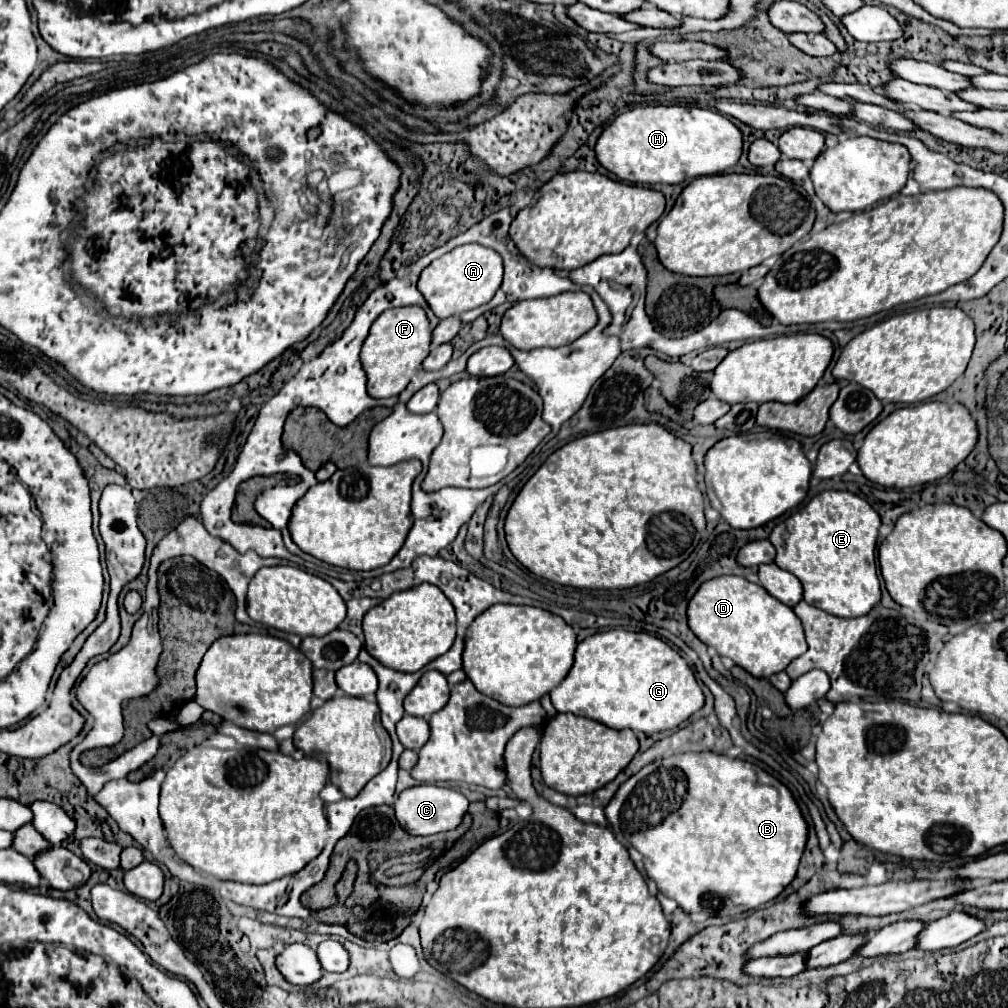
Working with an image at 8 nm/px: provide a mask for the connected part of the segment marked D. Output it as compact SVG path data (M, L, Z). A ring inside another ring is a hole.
M719 576L703 582L695 592L695 596L689 600L687 620L689 628L697 634L697 638L703 644L715 648L719 656L731 658L737 666L741 666L755 678L769 678L771 674L785 670L791 660L795 660L807 650L803 626L801 620L795 616L795 612L777 598L773 598L763 586L753 584L741 576Z

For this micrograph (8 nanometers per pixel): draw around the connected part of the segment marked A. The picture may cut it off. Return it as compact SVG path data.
M463 244L433 260L419 276L417 290L427 300L429 308L439 320L449 316L459 316L461 312L473 310L487 304L503 280L503 260L491 248L479 244Z

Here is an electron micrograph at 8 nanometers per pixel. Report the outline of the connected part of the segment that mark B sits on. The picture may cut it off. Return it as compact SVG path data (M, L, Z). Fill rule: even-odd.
M687 752L687 754L675 754L675 756L669 756L669 758L663 758L653 764L643 766L635 776L631 776L625 784L619 786L617 796L613 796L605 808L605 816L607 816L613 832L621 832L621 836L625 840L629 840L629 844L643 854L643 866L645 866L647 876L651 880L655 880L657 888L667 898L675 900L683 912L687 912L687 914L705 912L707 916L739 916L747 910L755 910L755 908L767 904L769 900L779 896L791 884L791 880L795 878L797 866L799 866L799 858L805 848L807 822L803 820L801 810L799 810L793 794L787 790L787 786L783 786L777 778L773 778L769 772L765 772L757 764L749 764L749 762L737 760L737 758L727 758L727 756L721 756L715 752L699 752L697 758L699 758L699 762L693 762L693 752Z

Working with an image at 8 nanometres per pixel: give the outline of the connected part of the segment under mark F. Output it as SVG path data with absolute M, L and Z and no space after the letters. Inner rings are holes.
M403 306L403 308L391 308L385 310L371 326L369 336L363 342L361 348L361 364L363 370L367 374L367 392L371 398L389 398L389 396L397 396L399 392L405 390L405 386L409 384L411 376L421 368L421 362L427 358L429 354L429 344L431 344L431 326L429 320L425 316L425 312L419 306Z

